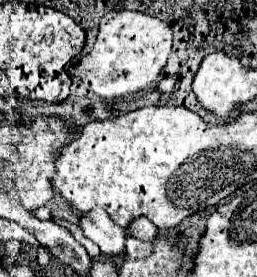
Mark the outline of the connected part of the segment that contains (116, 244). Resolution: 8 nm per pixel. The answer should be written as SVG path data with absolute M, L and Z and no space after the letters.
M96 207L94 211L90 211L90 215L82 215L80 227L84 235L100 247L102 255L118 257L126 253L126 231L114 225L104 209Z

